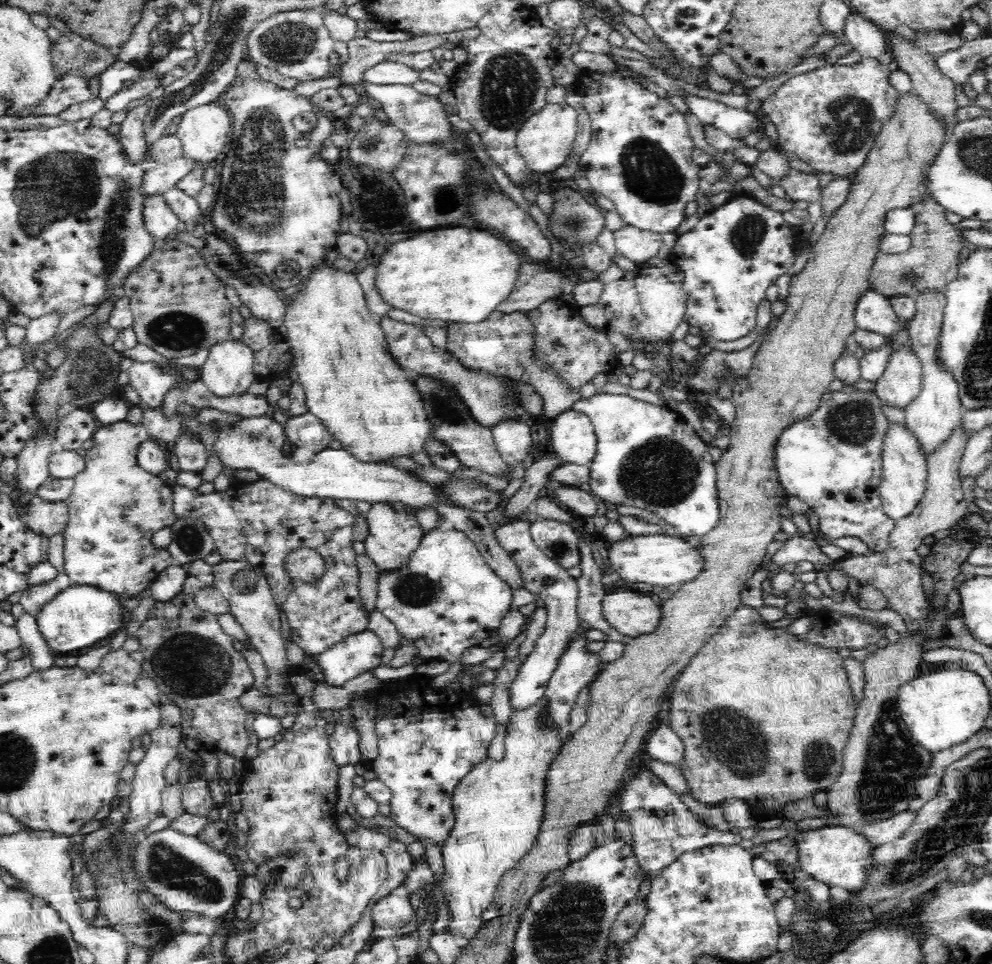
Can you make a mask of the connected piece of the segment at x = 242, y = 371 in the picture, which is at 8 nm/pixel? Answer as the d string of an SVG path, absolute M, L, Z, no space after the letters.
M240 339L216 342L208 350L208 360L200 368L200 379L217 397L244 394L259 379L254 371L254 351Z

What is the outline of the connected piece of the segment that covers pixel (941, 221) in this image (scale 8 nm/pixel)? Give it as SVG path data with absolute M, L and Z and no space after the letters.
M932 197L924 198L922 204L918 204L915 214L916 226L910 234L911 246L910 250L900 252L900 254L878 253L872 264L872 270L868 274L868 284L870 289L878 294L882 294L890 298L896 296L904 296L916 299L920 296L922 290L936 290L944 292L948 282L956 279L957 271L960 266L960 252L967 246L967 242L956 232L951 222L946 220L948 213L936 201L932 201Z

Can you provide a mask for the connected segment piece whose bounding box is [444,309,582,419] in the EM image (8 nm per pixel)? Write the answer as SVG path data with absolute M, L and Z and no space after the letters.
M494 310L482 322L450 323L446 328L447 344L444 348L462 366L468 369L478 369L498 376L507 376L514 381L532 385L544 399L542 414L548 419L554 419L572 405L582 399L580 389L570 389L564 384L556 369L542 369L532 356L533 338L532 321L526 313L510 313Z

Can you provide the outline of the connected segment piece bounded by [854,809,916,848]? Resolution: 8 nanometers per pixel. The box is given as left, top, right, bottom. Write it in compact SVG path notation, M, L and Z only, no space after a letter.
M908 809L892 815L892 818L880 820L876 824L858 826L854 830L866 837L866 841L876 848L900 838L904 834L904 830L908 830L912 826L914 820L916 820L916 811Z

